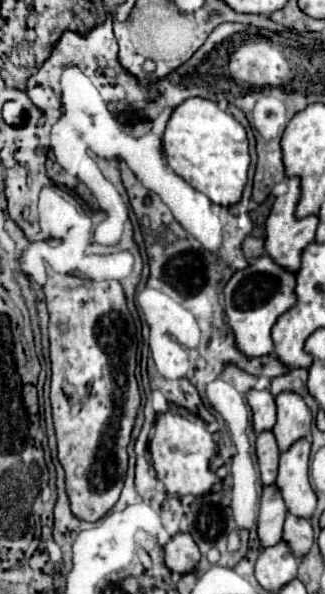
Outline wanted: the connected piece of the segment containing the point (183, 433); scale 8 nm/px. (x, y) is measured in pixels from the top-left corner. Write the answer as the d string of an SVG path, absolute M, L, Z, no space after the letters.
M166 411L158 417L154 439L150 441L150 457L158 479L166 485L170 495L204 495L218 485L216 473L210 469L210 459L216 455L216 443L206 423L197 415L178 415Z

